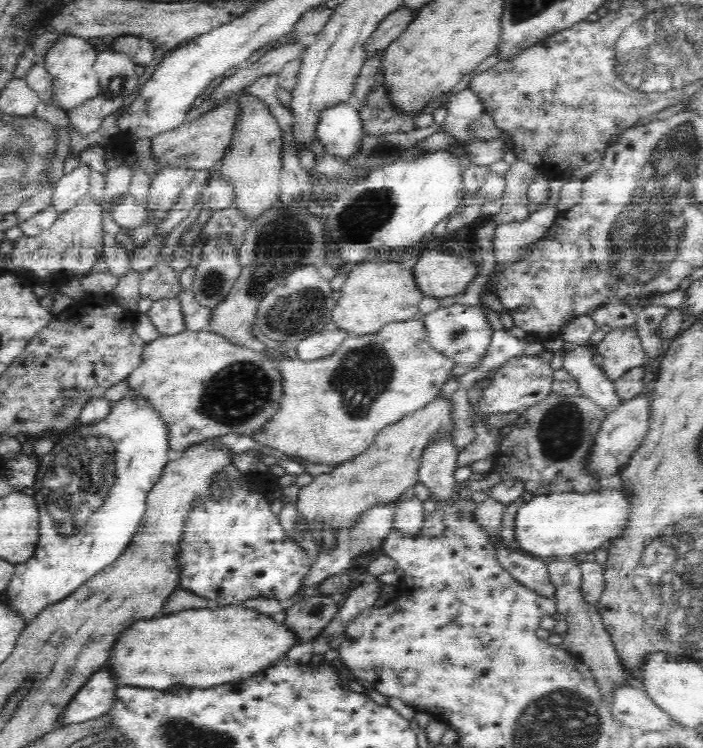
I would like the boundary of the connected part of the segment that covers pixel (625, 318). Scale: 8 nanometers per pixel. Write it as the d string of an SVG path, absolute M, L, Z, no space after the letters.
M626 302L606 303L596 307L592 312L591 318L597 328L601 328L606 333L611 329L617 329L622 326L633 326L635 328L637 309L632 308Z

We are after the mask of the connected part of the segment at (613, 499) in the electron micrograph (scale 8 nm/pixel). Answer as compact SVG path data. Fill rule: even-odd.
M604 487L596 494L559 492L547 495L533 495L530 502L524 502L516 514L517 546L526 554L536 557L565 559L579 553L592 553L596 549L606 549L611 540L622 532L627 524L628 502L623 492L612 487Z

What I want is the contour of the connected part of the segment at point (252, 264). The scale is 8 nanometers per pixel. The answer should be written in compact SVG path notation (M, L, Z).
M306 193L295 196L289 206L280 202L274 203L247 227L243 234L245 239L239 249L240 276L230 289L229 295L215 306L208 330L221 333L236 344L247 345L255 350L267 350L266 345L250 331L255 324L259 301L298 267L321 264L329 247L324 221L306 212L306 208L312 204L306 196Z

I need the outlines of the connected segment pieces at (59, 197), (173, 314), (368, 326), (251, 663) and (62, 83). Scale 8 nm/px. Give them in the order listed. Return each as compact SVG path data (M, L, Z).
M85 163L80 164L74 172L58 180L53 189L52 206L58 215L70 210L83 196L89 194L89 179L93 169Z
M178 297L153 301L146 314L162 335L173 335L186 330L182 305Z
M382 257L368 258L353 267L354 270L346 276L340 289L341 296L333 308L332 327L352 335L367 335L378 332L385 324L418 317L418 304L424 298L424 293L418 288L412 270L402 270L400 262L382 260Z
M240 603L223 607L192 609L141 620L120 636L107 661L118 686L133 686L166 690L166 688L210 688L233 680L245 679L278 660L300 642L297 633L286 624L278 624L273 615L259 613Z
M81 37L60 38L45 57L44 67L52 79L56 106L66 113L78 108L83 101L90 100L99 92L99 79L94 71L98 52L89 40Z

